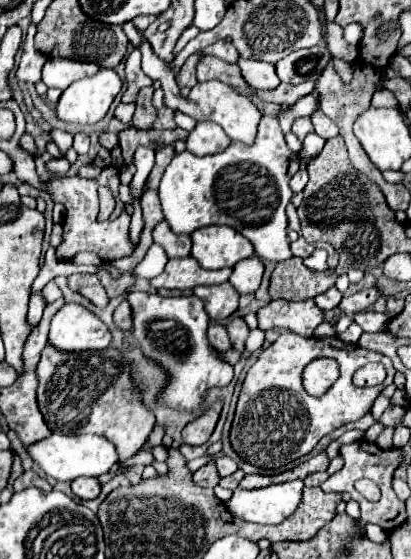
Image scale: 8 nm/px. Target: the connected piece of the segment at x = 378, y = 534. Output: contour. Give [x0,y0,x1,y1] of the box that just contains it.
[365,524,387,542]

